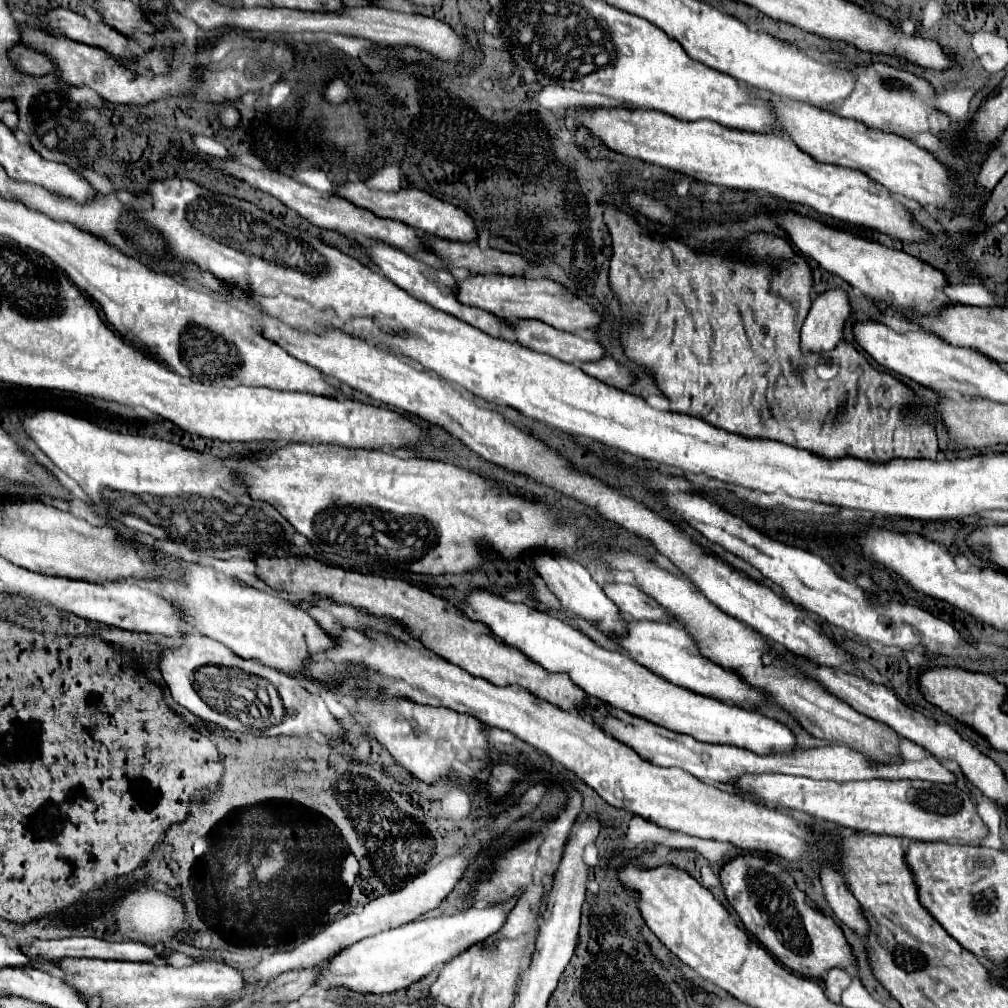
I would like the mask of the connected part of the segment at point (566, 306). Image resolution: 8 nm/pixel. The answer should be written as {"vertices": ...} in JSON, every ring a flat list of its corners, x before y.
{"vertices":[[474,274,466,280,456,282,458,302,474,308,482,308,502,320,540,320,558,330,586,330,600,324,600,316,580,298,570,294,564,286,548,278,520,278,520,276,498,276,498,274]]}

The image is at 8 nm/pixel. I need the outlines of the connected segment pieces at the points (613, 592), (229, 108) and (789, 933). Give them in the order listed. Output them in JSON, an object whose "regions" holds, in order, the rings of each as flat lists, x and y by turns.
{"regions":[[[604,582,602,584,604,594,618,606,620,614,624,618,636,618,636,620,670,620,664,612,660,612,658,604,646,598,644,592,638,592,632,584,620,584,620,582]],[[224,104,224,108,218,112,218,116,220,116,222,126,226,126,226,128,236,128,238,126,240,114,238,114,238,110,232,104]],[[740,854,722,866,720,882,730,906,736,910,746,930,754,934,760,944,792,972,808,978,820,978,826,972,826,996,832,1002,840,1002,840,994,852,980,842,968,856,966,856,958,838,924,828,914,824,914,802,890,798,890,794,878,772,860,754,854]]]}

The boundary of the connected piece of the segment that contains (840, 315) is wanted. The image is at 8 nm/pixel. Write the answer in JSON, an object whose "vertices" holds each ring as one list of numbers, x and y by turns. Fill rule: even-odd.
{"vertices":[[828,290,812,302,800,332,802,352,828,352,842,340,842,328,850,316,846,292]]}

